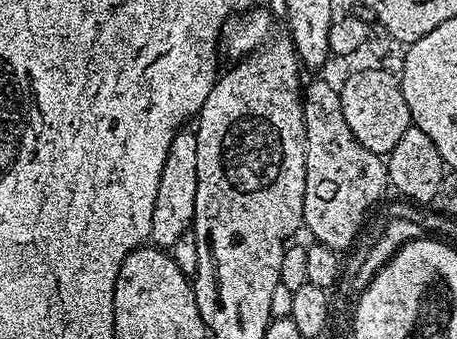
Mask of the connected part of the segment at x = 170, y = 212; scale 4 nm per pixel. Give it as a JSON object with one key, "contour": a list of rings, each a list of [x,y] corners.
{"contour":[[[185,127],[174,135],[166,161],[162,163],[162,177],[158,179],[158,195],[154,198],[154,215],[150,223],[150,241],[157,249],[171,250],[183,233],[193,228],[194,199],[198,195],[198,143],[195,132]]]}

